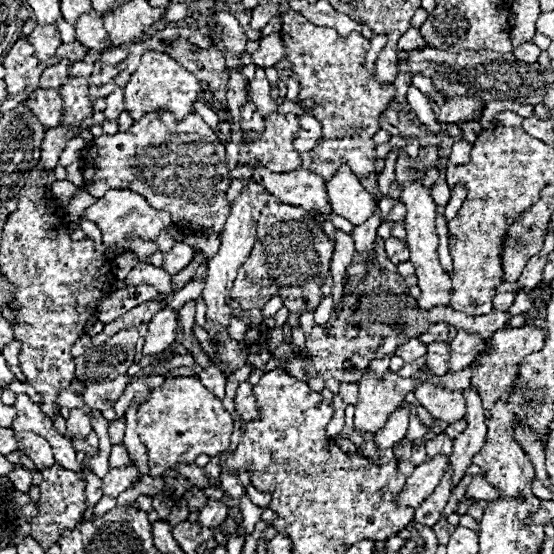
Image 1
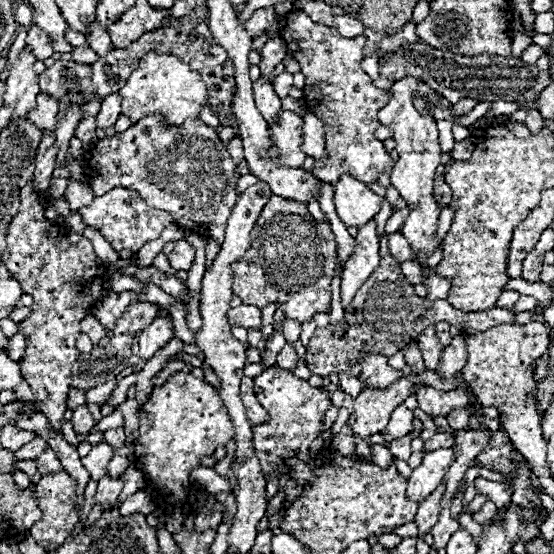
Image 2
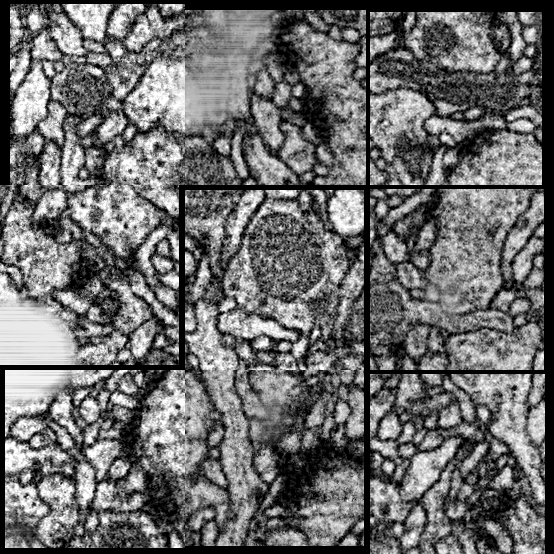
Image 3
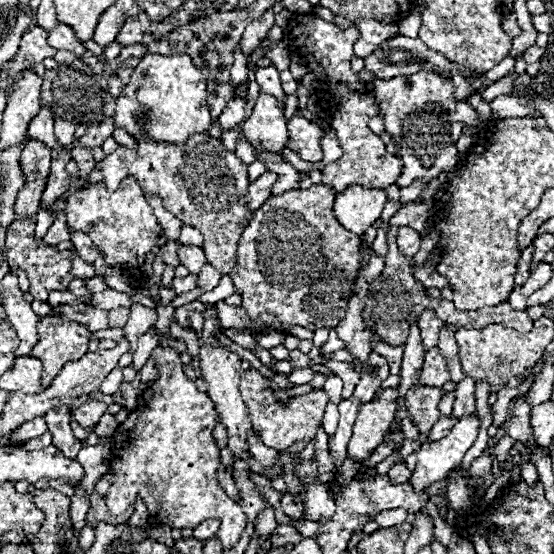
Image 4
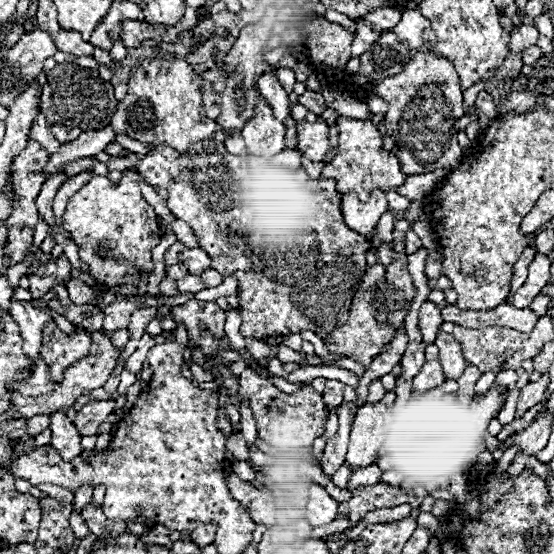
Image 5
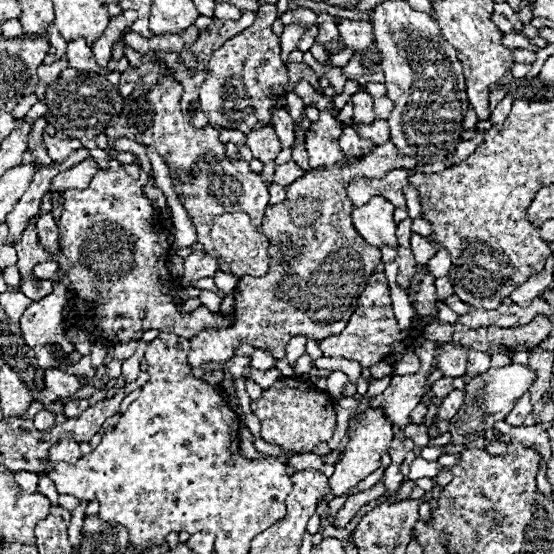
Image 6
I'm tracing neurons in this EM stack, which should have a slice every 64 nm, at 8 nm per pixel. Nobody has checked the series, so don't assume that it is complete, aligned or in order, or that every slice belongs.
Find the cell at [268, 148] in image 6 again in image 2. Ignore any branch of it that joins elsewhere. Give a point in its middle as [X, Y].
[266, 101]

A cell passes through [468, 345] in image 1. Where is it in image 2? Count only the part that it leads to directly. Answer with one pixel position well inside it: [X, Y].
[454, 358]

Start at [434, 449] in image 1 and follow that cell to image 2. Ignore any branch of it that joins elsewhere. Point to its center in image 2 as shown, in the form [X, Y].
[440, 440]

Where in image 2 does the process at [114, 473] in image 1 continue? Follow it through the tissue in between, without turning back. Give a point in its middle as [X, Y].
[110, 487]

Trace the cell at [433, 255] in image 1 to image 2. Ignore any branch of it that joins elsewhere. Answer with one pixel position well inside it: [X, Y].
[417, 140]

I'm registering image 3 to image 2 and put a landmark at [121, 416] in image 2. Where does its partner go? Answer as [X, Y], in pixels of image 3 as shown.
[125, 410]

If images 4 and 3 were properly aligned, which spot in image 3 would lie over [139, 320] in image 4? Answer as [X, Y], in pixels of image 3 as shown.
[133, 315]

